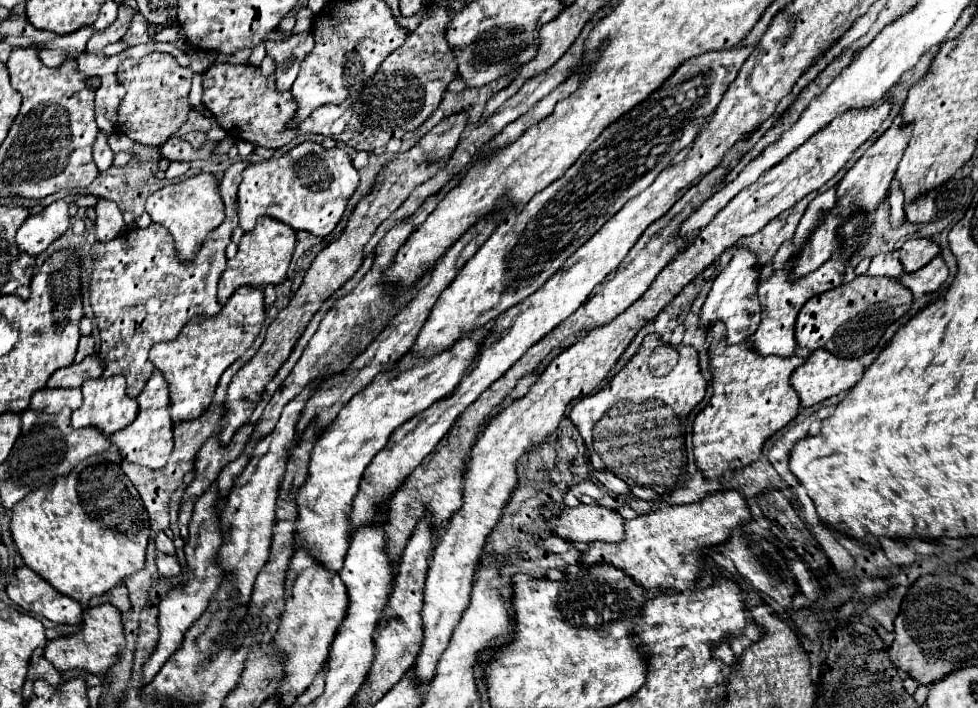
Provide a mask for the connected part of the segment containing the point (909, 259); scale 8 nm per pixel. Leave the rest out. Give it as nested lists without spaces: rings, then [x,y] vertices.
[[[931,239],[905,241],[903,247],[899,249],[899,259],[903,263],[905,273],[921,269],[923,265],[927,265],[937,255],[939,255],[939,245],[935,241],[931,241]]]

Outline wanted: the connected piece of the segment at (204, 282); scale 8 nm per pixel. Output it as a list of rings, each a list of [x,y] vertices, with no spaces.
[[[249,159],[233,163],[221,179],[219,193],[225,203],[225,221],[209,233],[197,257],[183,263],[175,257],[173,239],[167,229],[151,223],[149,227],[133,227],[123,231],[117,239],[97,243],[93,247],[95,267],[91,277],[91,307],[101,327],[99,355],[105,363],[103,379],[123,375],[127,379],[127,395],[137,397],[153,373],[149,361],[149,349],[155,343],[171,341],[179,335],[181,327],[195,315],[217,315],[221,305],[217,301],[217,281],[225,271],[225,247],[231,243],[231,233],[237,227],[237,185],[241,183],[241,171],[249,165]]]

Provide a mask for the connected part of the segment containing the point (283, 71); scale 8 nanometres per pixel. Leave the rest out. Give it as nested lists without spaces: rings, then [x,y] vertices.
[[[297,33],[285,41],[265,41],[267,55],[275,61],[275,89],[289,91],[293,81],[297,79],[299,65],[305,55],[313,49],[311,33]]]

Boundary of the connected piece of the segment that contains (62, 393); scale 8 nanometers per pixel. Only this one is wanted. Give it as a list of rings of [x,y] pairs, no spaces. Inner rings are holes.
[[[41,389],[31,397],[29,409],[43,413],[59,413],[63,407],[77,409],[83,403],[81,389]]]

